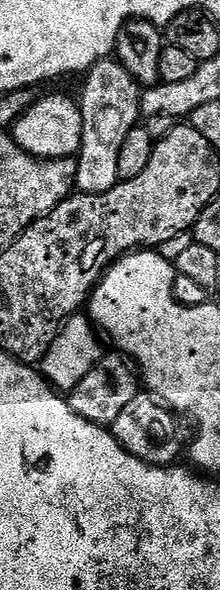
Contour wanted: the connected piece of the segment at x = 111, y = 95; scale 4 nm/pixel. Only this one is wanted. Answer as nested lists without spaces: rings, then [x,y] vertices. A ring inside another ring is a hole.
[[[115,58],[100,60],[92,65],[83,80],[84,89],[78,95],[82,114],[82,138],[75,157],[76,188],[81,192],[98,194],[110,190],[120,180],[118,154],[122,151],[122,141],[126,134],[130,134],[130,130],[134,130],[141,123],[142,88]]]

